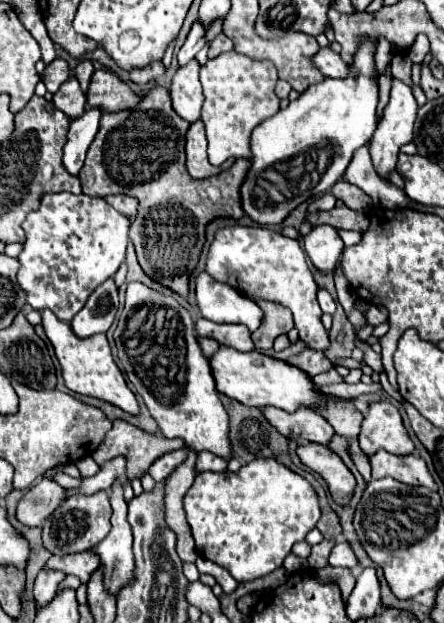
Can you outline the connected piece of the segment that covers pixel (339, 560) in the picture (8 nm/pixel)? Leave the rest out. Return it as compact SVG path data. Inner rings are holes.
M337 542L335 548L331 550L329 556L329 564L331 566L347 566L347 568L355 568L357 566L357 558L351 550L351 546L347 542Z

